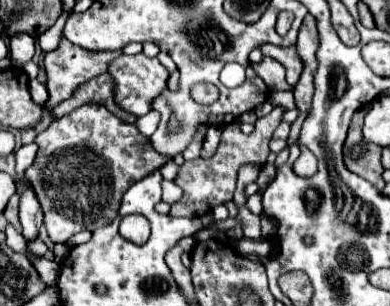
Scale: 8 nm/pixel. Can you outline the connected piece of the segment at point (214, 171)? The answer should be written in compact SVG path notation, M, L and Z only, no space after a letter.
M274 108L268 116L264 118L258 118L256 120L256 130L246 136L240 132L238 124L228 124L224 130L222 130L222 140L220 140L220 146L218 146L218 152L208 158L208 160L190 160L190 162L184 162L182 168L180 168L180 174L178 178L174 180L182 190L184 190L184 196L180 202L176 202L172 208L170 208L170 216L186 216L186 218L194 218L194 216L202 216L202 214L194 214L194 212L210 212L212 208L216 208L218 204L224 204L228 200L232 200L234 196L234 190L236 190L236 176L238 176L238 170L242 164L248 164L248 162L260 162L264 164L270 150L268 150L268 142L276 130L276 126L280 124L280 118L284 114L284 108Z

